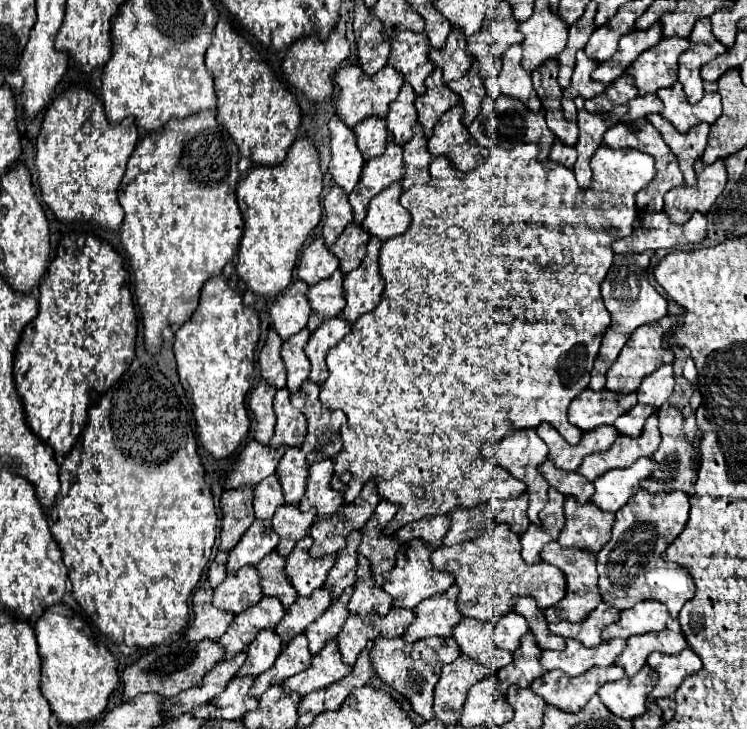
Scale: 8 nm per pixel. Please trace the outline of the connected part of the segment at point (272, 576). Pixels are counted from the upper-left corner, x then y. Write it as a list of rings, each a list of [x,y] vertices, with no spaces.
[[[274,549],[256,567],[262,577],[264,595],[276,595],[284,607],[290,607],[298,595],[290,583],[290,577],[286,575],[286,559]]]

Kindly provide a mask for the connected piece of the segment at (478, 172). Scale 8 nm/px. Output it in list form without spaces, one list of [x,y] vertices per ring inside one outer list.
[[[518,143],[514,149],[494,149],[486,163],[478,165],[476,169],[464,173],[456,169],[448,157],[434,157],[430,163],[430,181],[426,185],[412,185],[400,197],[400,203],[410,211],[412,225],[406,233],[396,235],[382,243],[380,249],[380,275],[384,277],[384,293],[378,307],[366,315],[362,315],[350,329],[350,333],[336,343],[326,357],[330,377],[324,381],[320,391],[320,401],[324,407],[342,409],[348,417],[346,425],[342,427],[342,451],[334,459],[334,479],[338,479],[344,471],[352,473],[352,479],[344,491],[344,501],[352,501],[360,495],[362,485],[368,479],[378,481],[378,491],[382,499],[388,499],[398,507],[396,517],[388,525],[388,533],[398,531],[410,521],[428,517],[428,515],[442,515],[450,513],[454,507],[474,507],[488,501],[488,499],[508,499],[520,497],[526,487],[524,481],[518,481],[508,471],[492,463],[482,455],[484,443],[498,443],[508,431],[512,429],[526,429],[538,427],[538,423],[548,421],[558,429],[562,437],[570,445],[576,445],[582,437],[582,431],[568,423],[568,411],[560,411],[566,397],[570,401],[588,387],[590,371],[594,359],[600,349],[600,341],[604,331],[610,327],[610,315],[600,295],[600,283],[606,279],[606,273],[612,265],[614,253],[612,243],[617,238],[631,236],[634,219],[637,218],[636,193],[648,185],[654,175],[654,159],[648,153],[638,149],[610,149],[608,145],[600,145],[590,161],[592,169],[592,187],[580,189],[574,177],[574,171],[556,163],[552,159],[538,161],[538,145],[536,143]]]

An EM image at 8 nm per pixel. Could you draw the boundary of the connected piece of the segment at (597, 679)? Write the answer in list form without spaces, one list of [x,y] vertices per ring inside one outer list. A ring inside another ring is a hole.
[[[618,665],[610,667],[592,667],[584,675],[568,677],[562,671],[548,671],[532,683],[532,691],[540,695],[548,705],[564,709],[568,713],[580,711],[592,695],[608,681],[618,681],[624,677],[624,669]]]

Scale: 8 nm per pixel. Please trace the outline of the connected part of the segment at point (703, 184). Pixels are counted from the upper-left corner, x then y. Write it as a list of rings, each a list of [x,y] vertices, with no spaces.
[[[702,159],[694,163],[698,183],[694,187],[676,187],[664,197],[664,211],[674,223],[686,223],[694,211],[708,213],[718,195],[726,187],[726,165],[724,159],[718,159],[712,165],[706,165]]]

